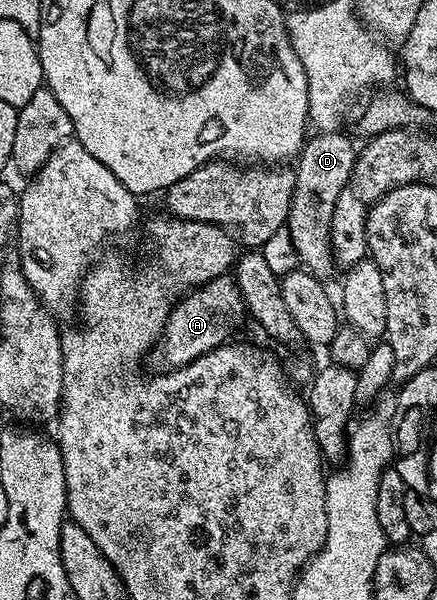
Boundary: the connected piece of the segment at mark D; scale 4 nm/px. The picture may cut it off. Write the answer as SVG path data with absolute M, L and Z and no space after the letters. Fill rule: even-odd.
M319 131L307 138L296 156L298 167L293 168L295 187L285 230L290 231L290 243L302 262L299 264L323 281L329 280L329 275L336 271L330 253L332 209L336 209L336 197L340 197L340 193L350 187L358 152L359 148L354 147L346 133Z

